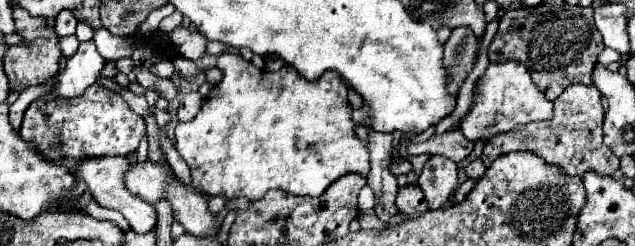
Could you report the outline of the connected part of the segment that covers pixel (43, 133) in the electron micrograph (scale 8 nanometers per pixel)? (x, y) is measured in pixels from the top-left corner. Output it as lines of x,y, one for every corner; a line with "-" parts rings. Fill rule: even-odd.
92,85
82,97
72,101
34,101
24,115
20,135
48,161
74,173
82,159
134,153
146,135
146,125
118,93

